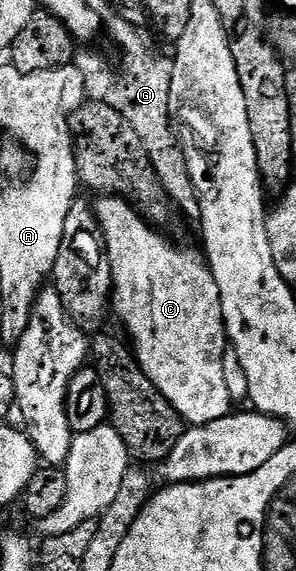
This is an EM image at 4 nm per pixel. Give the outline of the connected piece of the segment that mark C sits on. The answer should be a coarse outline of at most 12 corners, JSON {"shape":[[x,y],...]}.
{"shape":[[127,199],[93,203],[134,357],[184,420],[231,413],[220,288]]}

